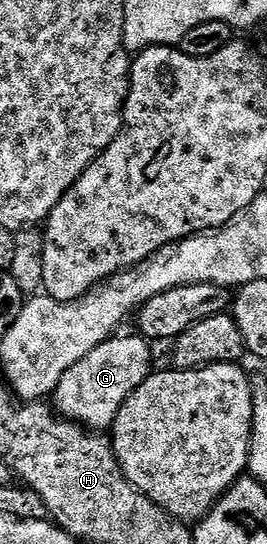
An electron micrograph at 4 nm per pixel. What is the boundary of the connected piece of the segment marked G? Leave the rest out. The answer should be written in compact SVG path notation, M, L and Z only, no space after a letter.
M118 334L91 349L83 361L75 361L75 365L63 373L51 396L52 406L62 419L72 419L98 433L108 432L112 428L127 397L131 397L131 393L139 389L139 385L143 385L143 381L151 374L149 362L153 355L149 352L150 344L140 334L132 334Z

